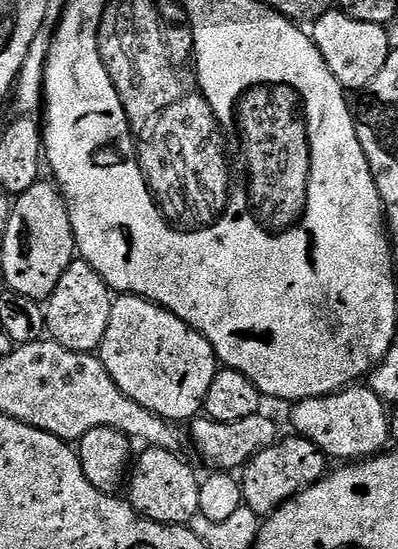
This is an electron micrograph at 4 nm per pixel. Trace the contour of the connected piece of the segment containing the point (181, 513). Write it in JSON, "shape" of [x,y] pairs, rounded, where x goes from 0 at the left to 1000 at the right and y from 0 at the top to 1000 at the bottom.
{"shape":[[[367,816],[357,823],[339,836],[327,876],[317,885],[319,913],[344,936],[382,951],[470,954],[482,940],[503,933],[505,872],[492,871],[490,860],[460,842],[452,827],[389,816]]]}

